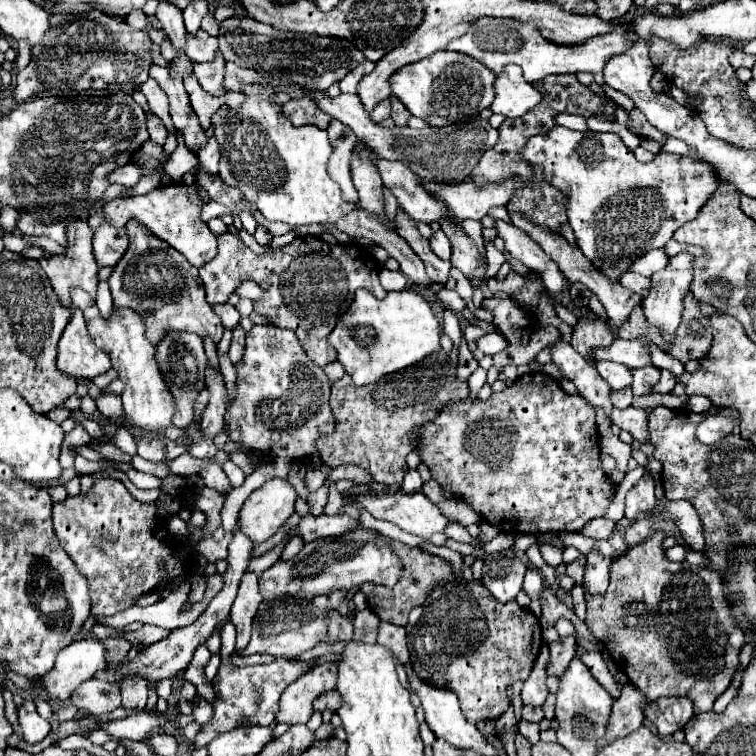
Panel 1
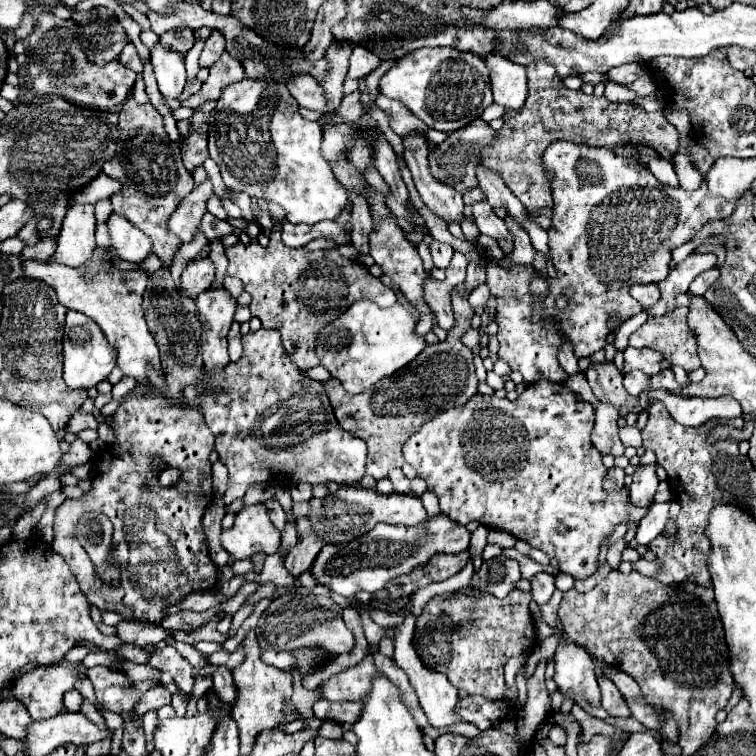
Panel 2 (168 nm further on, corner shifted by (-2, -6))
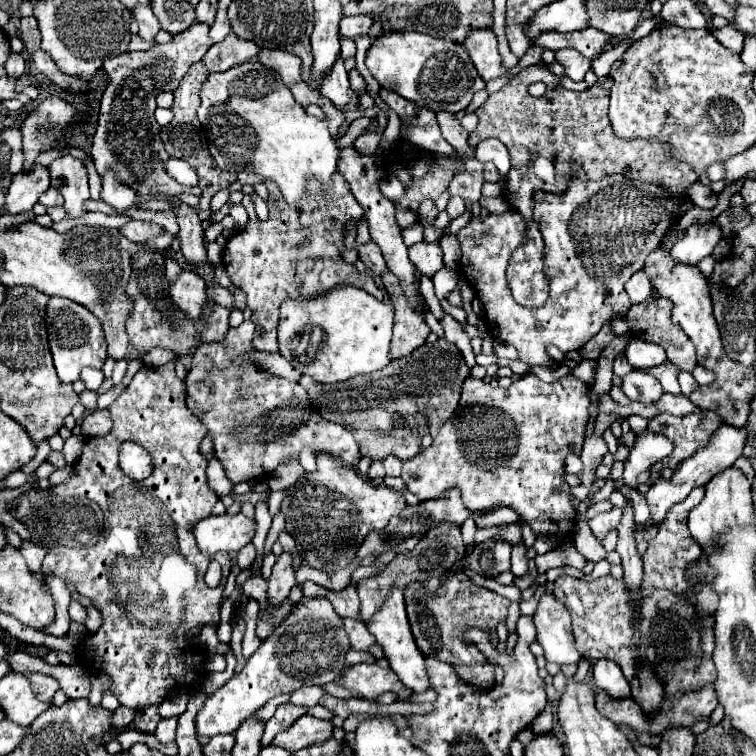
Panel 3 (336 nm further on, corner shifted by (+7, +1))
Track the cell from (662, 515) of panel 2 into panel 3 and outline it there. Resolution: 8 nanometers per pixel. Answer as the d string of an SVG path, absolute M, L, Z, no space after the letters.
M721 424L717 428L717 432L711 436L709 444L699 448L691 458L683 460L677 470L673 472L673 478L671 480L655 480L651 484L651 488L647 490L645 498L647 498L647 504L651 508L651 516L653 516L653 522L663 522L665 520L665 514L669 512L671 506L683 502L687 498L687 494L697 488L697 486L705 486L707 480L711 480L717 472L733 466L733 462L743 454L743 448L745 448L745 442L747 442L747 428L733 428L733 426L725 426Z

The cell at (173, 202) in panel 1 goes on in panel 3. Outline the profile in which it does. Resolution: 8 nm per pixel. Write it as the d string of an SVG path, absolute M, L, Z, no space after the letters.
M181 272L177 282L169 288L169 296L187 318L197 320L203 314L203 304L207 302L205 282L193 272Z

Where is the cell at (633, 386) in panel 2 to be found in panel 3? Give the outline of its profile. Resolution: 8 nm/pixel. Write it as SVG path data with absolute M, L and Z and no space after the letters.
M633 370L629 376L625 376L621 388L631 400L637 400L643 404L655 404L663 396L663 388L659 380L639 370Z

